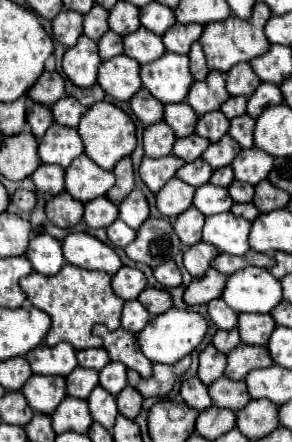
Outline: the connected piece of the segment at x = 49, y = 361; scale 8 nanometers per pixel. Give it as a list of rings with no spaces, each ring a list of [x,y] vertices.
[[[66,342],[54,348],[40,344],[38,348],[26,354],[26,360],[30,362],[34,374],[44,374],[44,376],[68,376],[78,366],[76,350]]]

